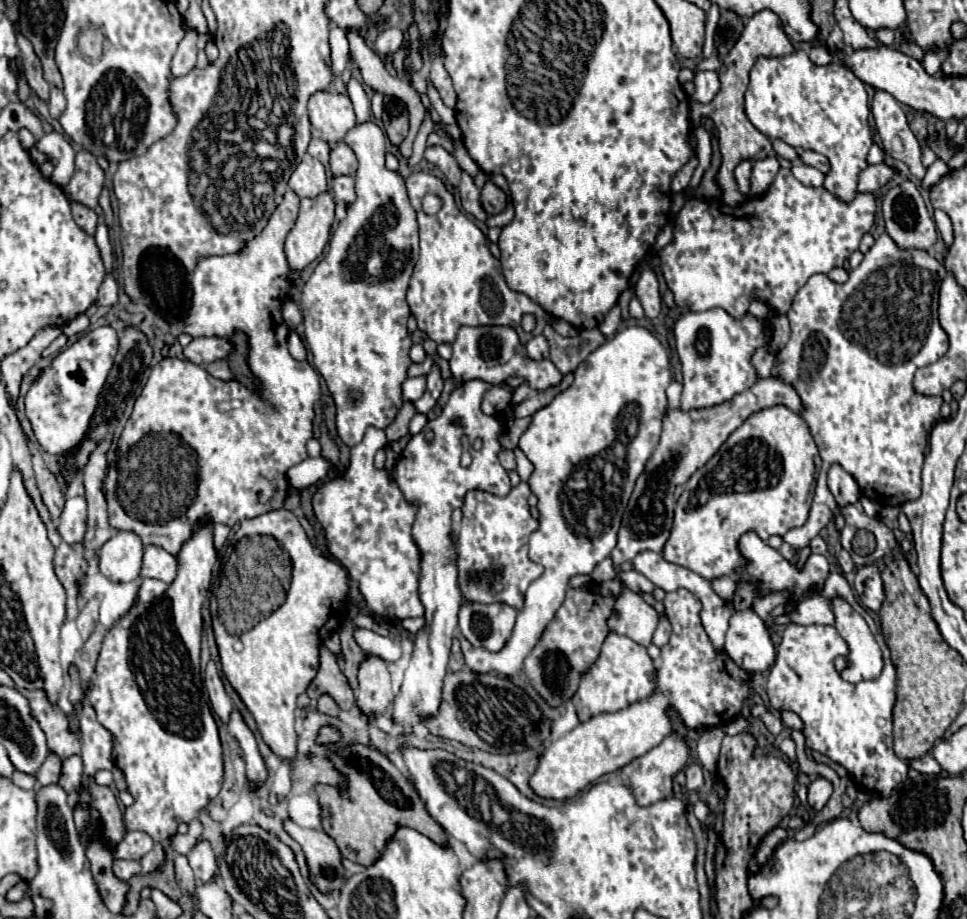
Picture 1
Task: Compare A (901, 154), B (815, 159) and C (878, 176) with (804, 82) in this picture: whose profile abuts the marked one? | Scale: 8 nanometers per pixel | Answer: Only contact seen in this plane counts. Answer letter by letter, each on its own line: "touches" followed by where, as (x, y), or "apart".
A: touches (870, 108)
B: touches (821, 154)
C: touches (858, 178)

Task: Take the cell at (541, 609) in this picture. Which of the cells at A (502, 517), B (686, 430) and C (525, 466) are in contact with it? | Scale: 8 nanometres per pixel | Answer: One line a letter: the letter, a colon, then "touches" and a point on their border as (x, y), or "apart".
A: touches (533, 562)
B: touches (635, 482)
C: touches (529, 460)

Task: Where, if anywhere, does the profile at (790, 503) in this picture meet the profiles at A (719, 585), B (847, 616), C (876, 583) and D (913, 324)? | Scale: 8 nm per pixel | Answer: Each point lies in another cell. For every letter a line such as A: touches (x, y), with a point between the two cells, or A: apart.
A: touches (724, 576)
B: apart
C: apart
D: touches (816, 475)

